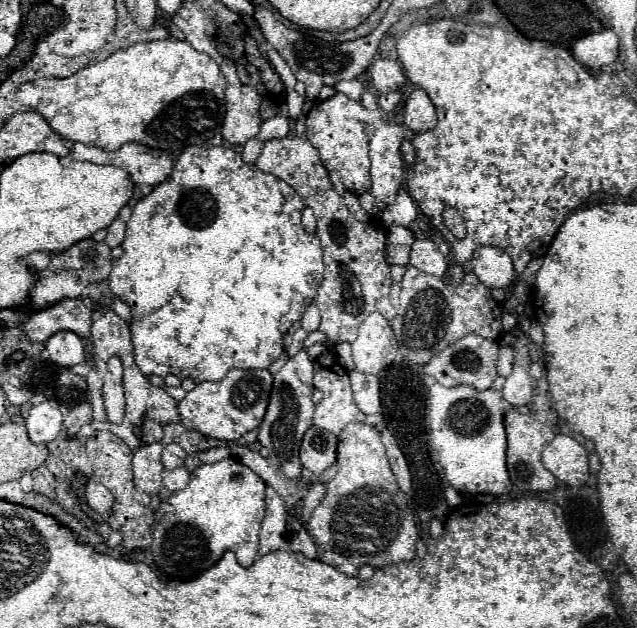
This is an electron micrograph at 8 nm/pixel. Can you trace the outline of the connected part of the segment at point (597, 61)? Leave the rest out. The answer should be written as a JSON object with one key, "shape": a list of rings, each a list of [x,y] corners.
{"shape":[[[611,28],[581,38],[575,44],[575,48],[573,48],[575,56],[587,68],[603,68],[603,66],[609,66],[611,62],[617,60],[619,50],[621,50],[619,36]]]}

